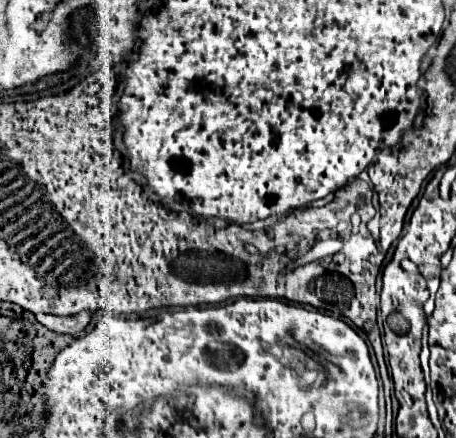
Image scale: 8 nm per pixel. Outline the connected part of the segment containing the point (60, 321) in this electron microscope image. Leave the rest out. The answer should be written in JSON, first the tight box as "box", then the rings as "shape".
{"box":[37,310,91,334],"shape":[[[83,310],[75,316],[55,316],[55,314],[37,314],[37,320],[59,334],[79,334],[91,320],[91,312]]]}

